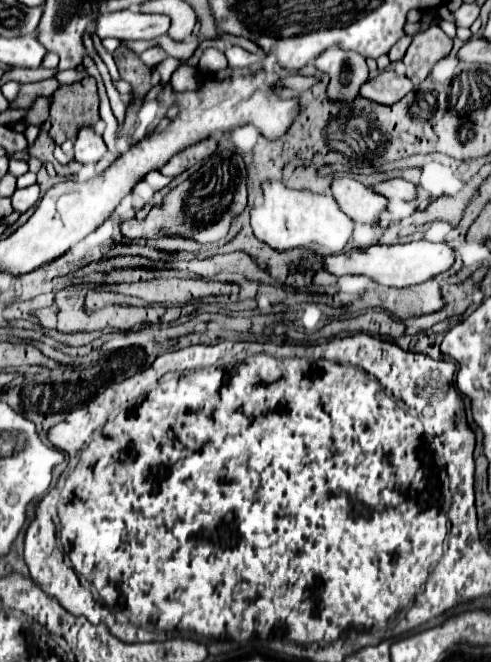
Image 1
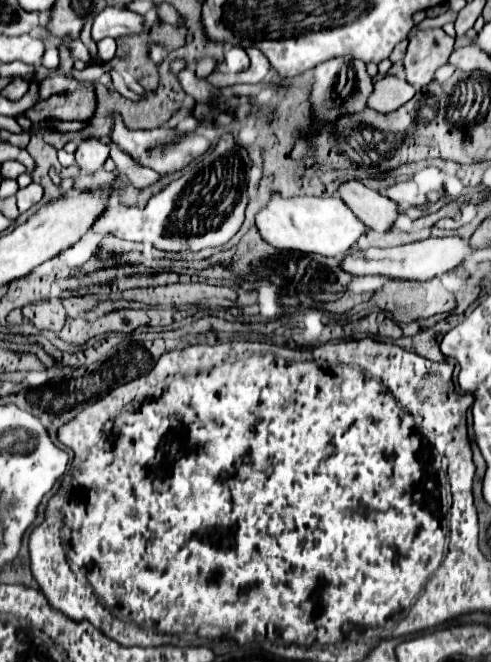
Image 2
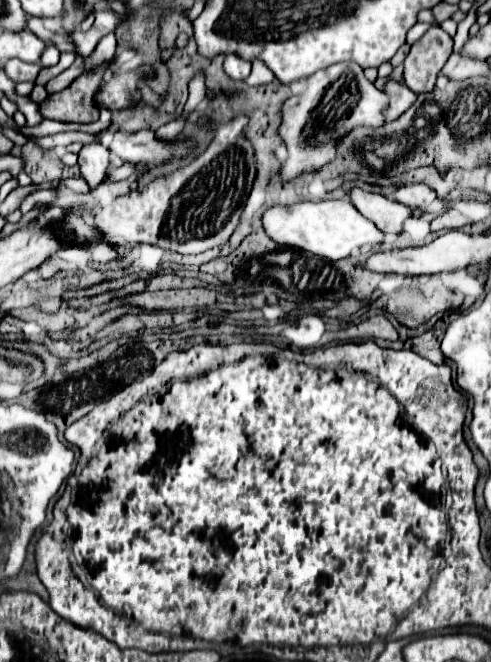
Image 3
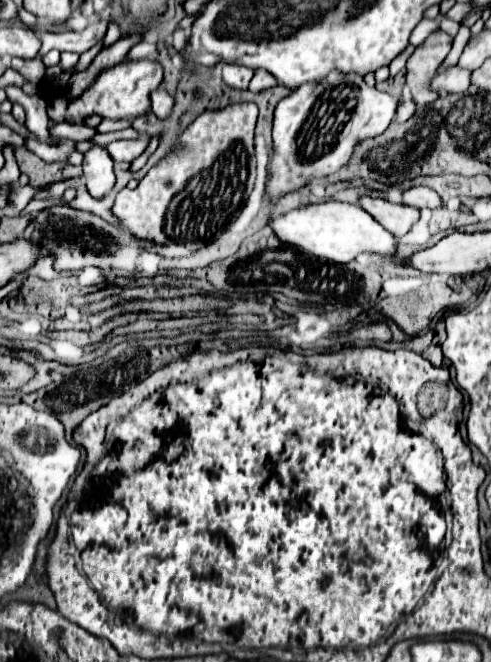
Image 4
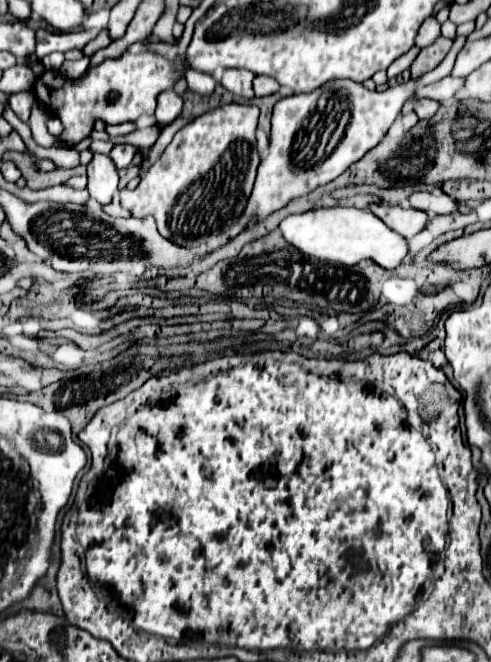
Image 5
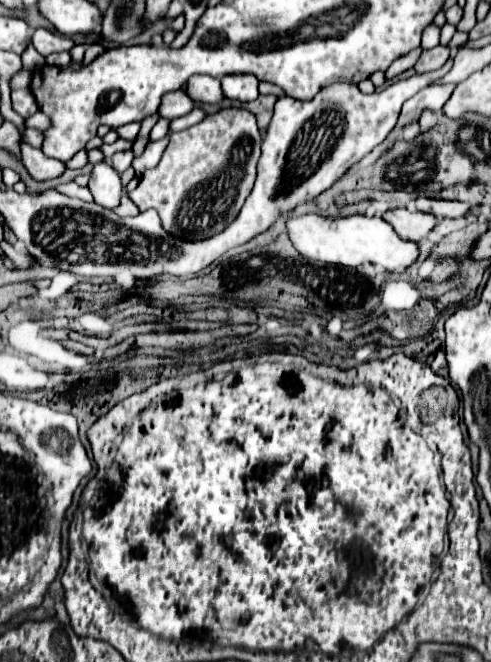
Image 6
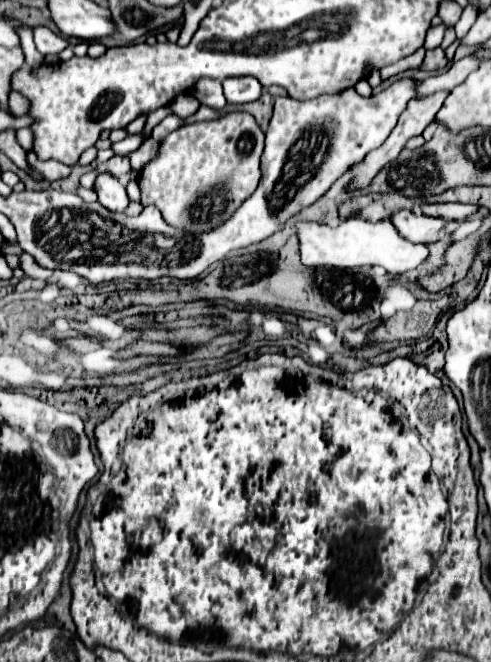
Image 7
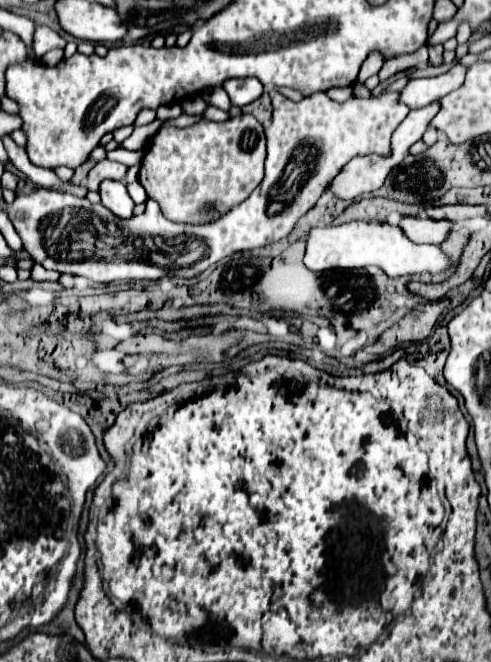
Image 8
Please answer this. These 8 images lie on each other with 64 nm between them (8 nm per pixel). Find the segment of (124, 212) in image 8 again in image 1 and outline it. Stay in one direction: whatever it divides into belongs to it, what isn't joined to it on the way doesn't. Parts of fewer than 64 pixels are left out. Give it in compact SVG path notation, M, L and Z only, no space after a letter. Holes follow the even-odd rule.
M82 126L76 134L76 142L74 142L74 158L82 164L88 162L98 162L104 152L106 152L106 144L102 140L100 134L96 134L92 128Z

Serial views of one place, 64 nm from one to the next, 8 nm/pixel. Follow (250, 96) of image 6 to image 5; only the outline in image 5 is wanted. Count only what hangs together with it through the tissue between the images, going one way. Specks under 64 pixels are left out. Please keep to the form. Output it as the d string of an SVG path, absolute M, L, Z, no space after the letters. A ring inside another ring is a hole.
M228 68L228 70L224 70L220 84L226 90L230 90L232 94L238 94L238 96L244 96L244 98L254 98L252 80L254 80L252 72L242 70L242 68Z

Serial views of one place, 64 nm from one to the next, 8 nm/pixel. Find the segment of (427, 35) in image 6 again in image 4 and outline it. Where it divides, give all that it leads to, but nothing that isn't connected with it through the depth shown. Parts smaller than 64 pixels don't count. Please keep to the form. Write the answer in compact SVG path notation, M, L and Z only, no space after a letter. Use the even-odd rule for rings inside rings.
M422 20L414 30L412 30L412 34L410 34L410 44L422 44L422 40L424 38L428 38L428 34L432 34L432 30L436 30L438 26L436 24L432 24L432 20Z

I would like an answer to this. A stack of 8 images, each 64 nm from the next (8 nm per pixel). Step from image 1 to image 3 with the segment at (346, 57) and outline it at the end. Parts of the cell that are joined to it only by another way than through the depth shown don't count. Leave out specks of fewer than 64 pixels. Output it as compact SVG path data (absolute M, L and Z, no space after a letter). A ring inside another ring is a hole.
M338 62L308 78L304 94L292 96L282 108L280 136L286 144L288 156L282 162L282 176L286 180L302 172L318 170L336 158L336 140L354 126L380 126L384 124L382 108L388 104L384 92L366 80L364 70L356 62ZM338 72L338 74L336 74ZM348 106L354 106L348 110Z

